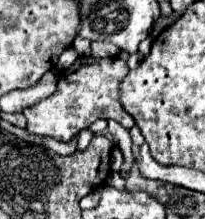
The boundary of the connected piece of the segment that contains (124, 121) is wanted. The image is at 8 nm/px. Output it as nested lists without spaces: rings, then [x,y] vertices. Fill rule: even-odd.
[[[78,57],[72,67],[64,69],[60,73],[60,81],[58,81],[54,95],[46,97],[40,103],[22,111],[28,121],[26,129],[30,133],[50,135],[60,141],[70,141],[70,137],[74,137],[82,129],[90,127],[100,117],[114,119],[122,127],[132,129],[136,125],[136,121],[130,113],[126,113],[126,109],[120,103],[120,95],[118,95],[120,83],[126,75],[128,75],[128,67],[126,67],[126,61],[122,61],[120,57],[104,57],[104,59]]]

